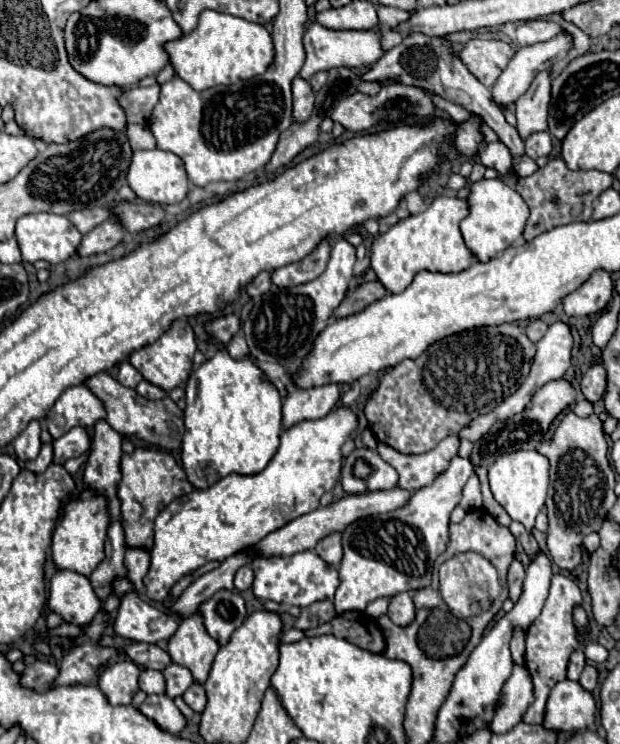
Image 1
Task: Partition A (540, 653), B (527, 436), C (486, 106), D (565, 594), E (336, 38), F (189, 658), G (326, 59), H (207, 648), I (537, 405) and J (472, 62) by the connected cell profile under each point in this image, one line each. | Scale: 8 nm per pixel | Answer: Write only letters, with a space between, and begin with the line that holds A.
A D
B I
C
E G
F H
J

